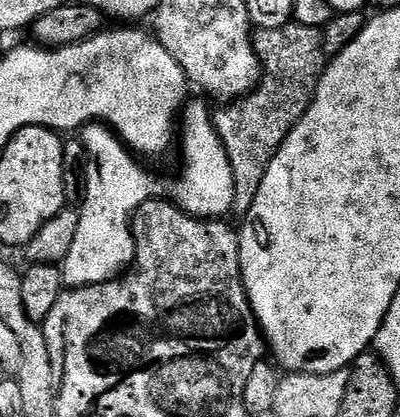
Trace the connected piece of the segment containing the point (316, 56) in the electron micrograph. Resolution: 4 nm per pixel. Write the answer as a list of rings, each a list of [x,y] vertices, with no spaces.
[[[288,22],[283,28],[271,28],[270,30],[257,30],[253,34],[253,47],[259,56],[263,67],[263,81],[244,98],[230,101],[221,111],[213,114],[213,123],[217,129],[217,135],[221,137],[223,148],[227,152],[227,160],[231,160],[231,176],[235,176],[235,200],[232,213],[244,216],[251,208],[255,195],[259,192],[259,184],[263,184],[263,176],[267,176],[267,168],[279,152],[283,140],[299,124],[299,120],[307,112],[311,100],[317,91],[317,85],[327,65],[327,55],[323,48],[321,30],[307,28],[298,22]]]

